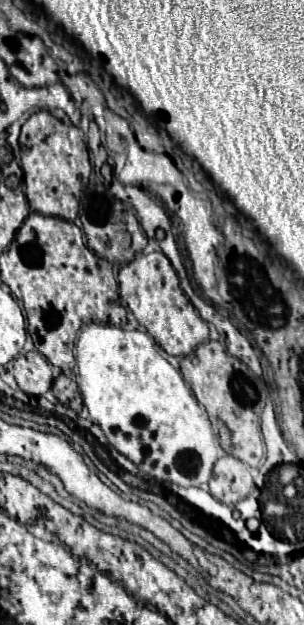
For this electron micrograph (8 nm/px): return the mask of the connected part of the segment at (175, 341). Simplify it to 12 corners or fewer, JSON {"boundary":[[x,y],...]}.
{"boundary":[[162,252],[120,268],[120,296],[170,356],[208,340]]}

